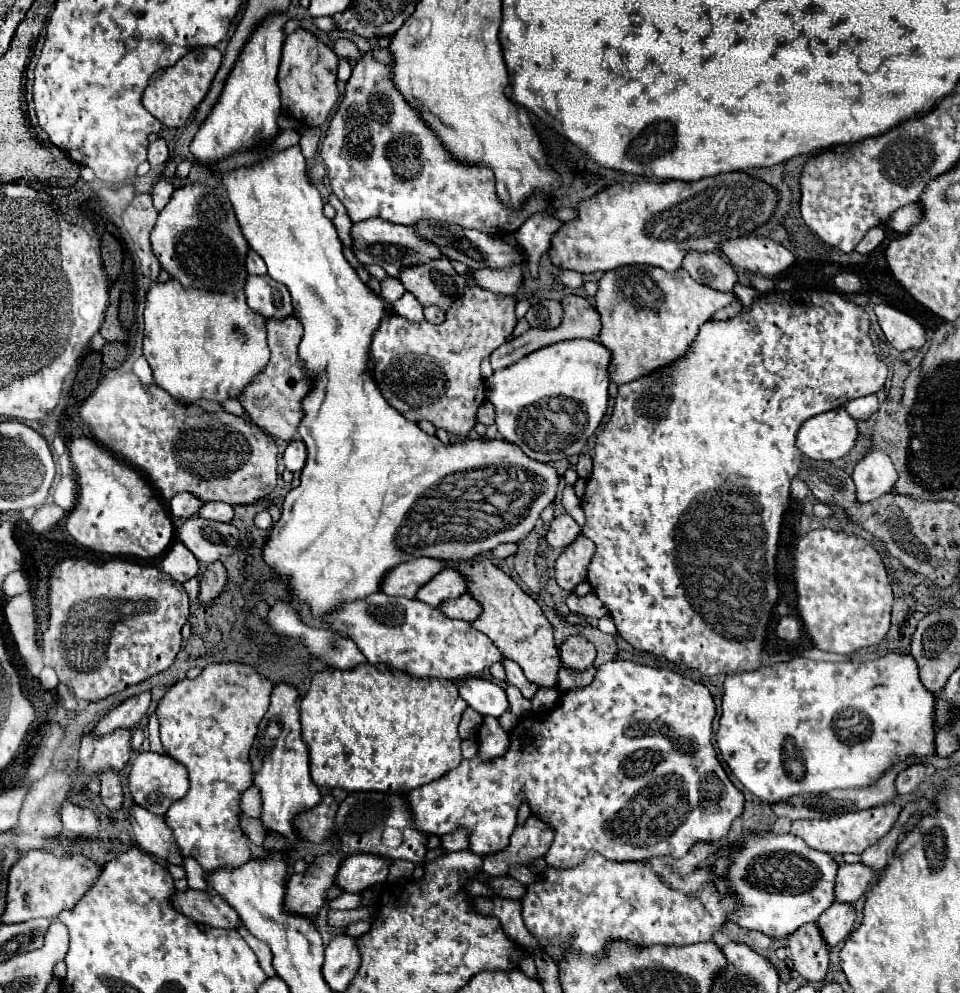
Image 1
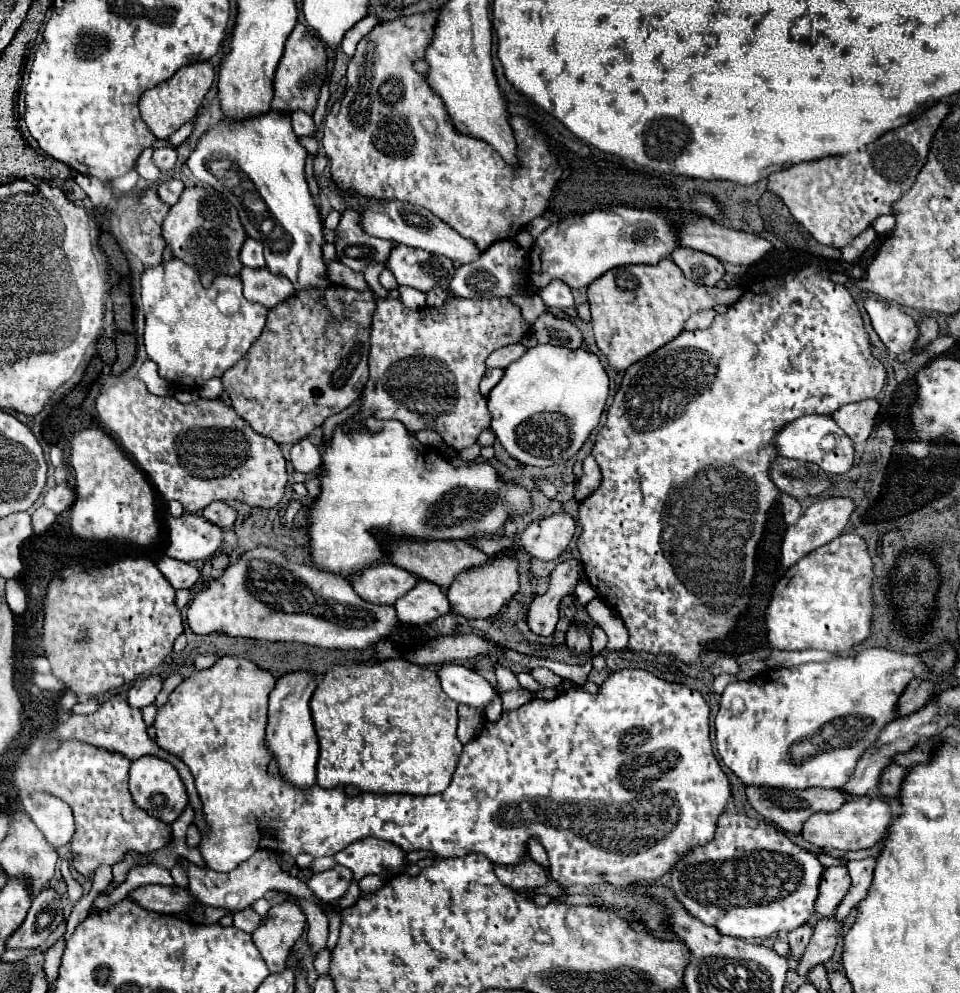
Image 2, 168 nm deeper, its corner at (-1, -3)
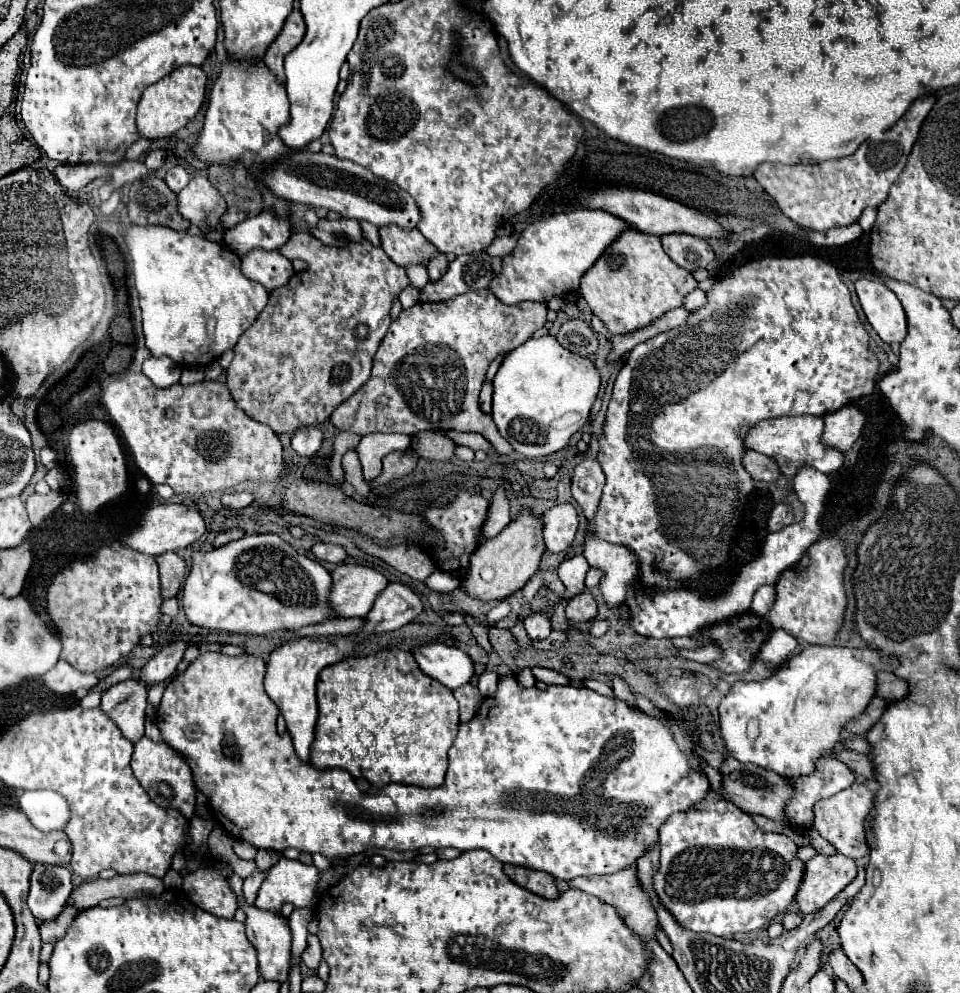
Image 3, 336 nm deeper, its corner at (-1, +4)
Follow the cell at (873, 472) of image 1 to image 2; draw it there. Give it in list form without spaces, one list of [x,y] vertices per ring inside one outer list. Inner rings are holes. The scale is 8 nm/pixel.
[[[826,498],[826,500],[814,502],[800,516],[800,520],[786,530],[784,542],[782,542],[782,566],[790,568],[802,556],[806,556],[808,552],[812,552],[814,548],[820,548],[822,544],[834,540],[844,530],[844,526],[848,524],[848,518],[850,518],[852,512],[854,512],[854,500],[852,498]]]

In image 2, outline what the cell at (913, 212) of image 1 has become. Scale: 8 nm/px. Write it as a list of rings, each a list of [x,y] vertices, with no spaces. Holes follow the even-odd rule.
[[[886,214],[886,216],[876,218],[876,220],[874,220],[874,224],[872,224],[872,228],[874,228],[878,234],[886,234],[886,232],[894,230],[894,224],[896,224],[894,214]]]

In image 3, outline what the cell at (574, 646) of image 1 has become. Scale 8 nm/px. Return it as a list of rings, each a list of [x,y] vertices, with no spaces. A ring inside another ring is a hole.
[[[590,591],[580,593],[572,601],[568,601],[568,605],[566,605],[566,617],[570,621],[576,621],[576,623],[594,619],[596,613],[598,613],[598,603]]]

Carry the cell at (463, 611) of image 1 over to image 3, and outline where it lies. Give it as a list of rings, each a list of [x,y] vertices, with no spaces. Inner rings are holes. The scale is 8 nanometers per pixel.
[[[524,507],[518,517],[512,519],[494,539],[486,539],[486,543],[474,551],[462,585],[466,587],[466,593],[476,599],[500,601],[528,583],[528,579],[538,571],[544,549],[546,545],[542,537],[542,521],[532,513],[530,507]]]

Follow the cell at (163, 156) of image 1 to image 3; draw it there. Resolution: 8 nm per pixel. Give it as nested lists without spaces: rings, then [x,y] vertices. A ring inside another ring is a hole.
[[[154,149],[154,151],[150,151],[148,155],[146,155],[146,167],[148,167],[148,171],[152,171],[152,173],[156,173],[156,171],[160,171],[162,167],[164,167],[164,161],[166,161],[166,151],[164,149]]]

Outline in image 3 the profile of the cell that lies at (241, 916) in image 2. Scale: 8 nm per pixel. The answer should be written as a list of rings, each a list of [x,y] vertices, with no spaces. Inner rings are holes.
[[[260,869],[254,871],[250,877],[244,879],[244,897],[246,897],[246,901],[248,901],[250,905],[252,905],[252,901],[256,899],[256,893],[258,893],[262,881],[264,881],[264,873],[262,873]]]

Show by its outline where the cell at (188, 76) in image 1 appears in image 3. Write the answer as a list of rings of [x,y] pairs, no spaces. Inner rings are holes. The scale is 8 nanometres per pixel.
[[[178,67],[174,69],[166,79],[160,79],[158,83],[146,87],[142,93],[142,99],[138,103],[138,115],[136,115],[136,127],[140,137],[158,141],[174,135],[178,129],[188,125],[196,113],[200,111],[204,97],[206,97],[206,73],[202,67]]]

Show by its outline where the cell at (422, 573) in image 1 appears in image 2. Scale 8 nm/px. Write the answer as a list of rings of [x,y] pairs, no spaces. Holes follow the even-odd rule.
[[[378,564],[366,568],[350,582],[364,600],[370,600],[374,604],[394,604],[394,600],[410,592],[418,580],[420,578],[416,578],[412,572],[406,572],[404,568],[398,568],[394,564]]]

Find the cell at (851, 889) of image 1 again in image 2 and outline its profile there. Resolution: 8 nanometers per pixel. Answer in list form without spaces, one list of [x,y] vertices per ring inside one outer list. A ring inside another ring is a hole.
[[[846,866],[826,868],[820,882],[820,896],[816,900],[816,912],[820,916],[832,916],[838,904],[848,894],[850,886],[852,886],[852,880]]]

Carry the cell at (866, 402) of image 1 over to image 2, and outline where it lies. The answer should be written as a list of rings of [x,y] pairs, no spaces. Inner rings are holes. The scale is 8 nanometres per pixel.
[[[860,400],[854,404],[842,406],[832,416],[854,444],[862,444],[870,436],[876,424],[878,412],[880,412],[878,400]]]

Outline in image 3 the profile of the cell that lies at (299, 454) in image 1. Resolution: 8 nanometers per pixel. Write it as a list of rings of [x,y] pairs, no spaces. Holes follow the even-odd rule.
[[[298,429],[292,435],[292,447],[298,455],[312,457],[322,445],[322,431],[320,429]]]

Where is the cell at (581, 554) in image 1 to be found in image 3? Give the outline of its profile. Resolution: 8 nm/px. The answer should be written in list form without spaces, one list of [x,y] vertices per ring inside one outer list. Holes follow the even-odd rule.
[[[532,613],[526,621],[524,621],[524,627],[526,627],[526,633],[532,641],[542,641],[550,635],[550,621],[544,613]]]

